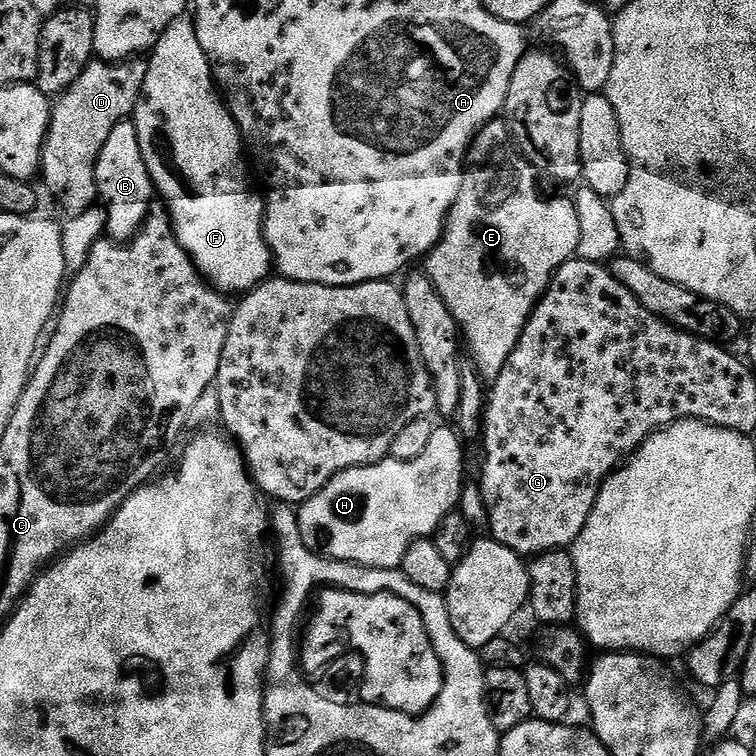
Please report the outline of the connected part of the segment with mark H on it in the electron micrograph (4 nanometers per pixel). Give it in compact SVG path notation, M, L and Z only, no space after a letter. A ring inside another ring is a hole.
M437 427L430 438L430 446L418 454L418 458L413 460L394 460L385 458L379 460L377 464L363 464L360 468L348 468L336 476L330 478L330 482L318 494L309 498L302 508L302 531L304 534L304 544L312 552L319 552L320 555L328 557L330 560L344 560L348 564L360 564L363 568L390 568L399 569L404 562L404 555L409 546L416 540L431 537L436 531L436 527L442 522L442 518L453 511L460 503L461 489L466 483L464 476L464 448L461 437L455 431L448 428Z

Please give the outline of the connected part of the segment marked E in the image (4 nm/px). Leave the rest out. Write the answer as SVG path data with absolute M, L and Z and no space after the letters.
M497 118L485 124L477 132L475 138L472 139L472 145L468 148L468 158L464 165L462 186L458 190L456 201L452 203L452 209L448 211L448 219L444 226L444 235L440 237L440 240L433 246L432 251L426 257L426 263L428 263L426 275L432 279L432 284L438 290L442 302L446 302L450 314L456 319L457 324L459 324L462 340L466 345L466 352L472 355L474 362L472 364L476 372L479 373L480 379L484 382L494 381L498 378L498 374L502 374L502 366L506 366L506 362L510 358L510 354L514 350L514 346L518 342L518 338L522 334L522 330L526 326L530 314L536 309L536 304L543 298L545 292L548 291L548 284L552 280L552 275L564 263L576 256L580 231L578 230L578 210L575 203L571 199L543 200L540 197L539 190L536 189L536 180L538 181L536 169L532 167L530 161L517 148L507 123L503 119Z

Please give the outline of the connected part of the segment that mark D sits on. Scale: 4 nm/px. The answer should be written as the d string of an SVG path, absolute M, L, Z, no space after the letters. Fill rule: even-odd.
M99 58L82 70L82 74L52 104L52 121L48 124L48 133L44 139L44 153L40 159L42 181L48 192L68 211L77 216L90 210L98 200L96 191L96 163L102 146L106 146L106 138L110 138L110 130L118 126L118 122L129 119L136 111L136 103L140 101L142 86L146 82L147 59L133 58L123 62L105 62Z

